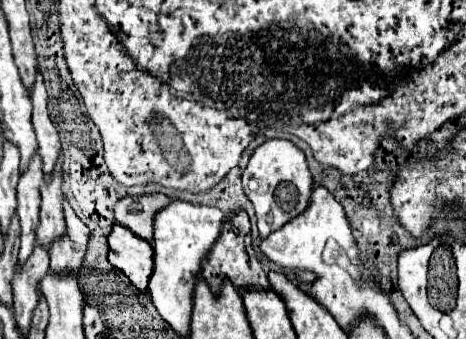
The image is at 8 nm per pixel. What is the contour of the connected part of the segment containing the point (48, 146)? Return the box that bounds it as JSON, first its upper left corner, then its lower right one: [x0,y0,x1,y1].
[30,71,60,179]

